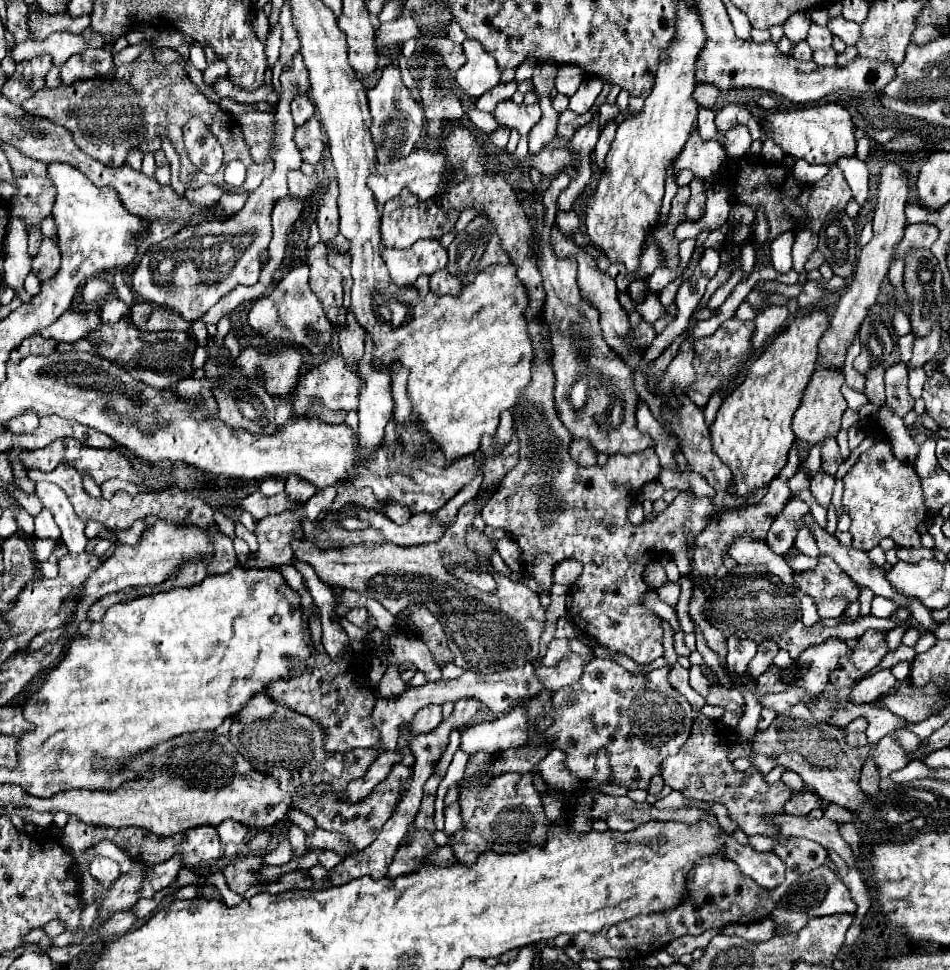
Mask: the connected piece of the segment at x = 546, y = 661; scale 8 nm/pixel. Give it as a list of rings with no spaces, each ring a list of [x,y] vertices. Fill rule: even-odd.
[[[554,639],[554,641],[548,645],[548,653],[544,655],[542,665],[552,667],[552,665],[556,665],[562,657],[566,657],[568,653],[570,653],[570,641],[568,641],[568,639]]]

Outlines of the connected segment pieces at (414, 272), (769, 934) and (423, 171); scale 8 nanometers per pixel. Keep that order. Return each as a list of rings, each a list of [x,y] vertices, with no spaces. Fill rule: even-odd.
[[[420,239],[408,249],[384,249],[382,257],[396,285],[412,285],[418,275],[432,275],[448,263],[448,253],[438,239]]]
[[[764,919],[764,921],[758,921],[758,923],[750,923],[750,925],[728,925],[724,927],[726,935],[740,935],[744,937],[746,941],[752,941],[752,943],[760,943],[760,941],[770,941],[776,931],[774,931],[774,921],[772,919]]]
[[[414,149],[408,157],[390,161],[386,165],[376,165],[374,173],[368,177],[368,187],[374,191],[378,203],[384,205],[388,199],[398,195],[398,183],[400,183],[400,191],[402,191],[402,187],[408,187],[420,199],[430,199],[430,197],[440,195],[444,191],[446,177],[450,177],[450,175],[446,173],[446,165],[444,165],[442,153],[426,151],[426,149]]]

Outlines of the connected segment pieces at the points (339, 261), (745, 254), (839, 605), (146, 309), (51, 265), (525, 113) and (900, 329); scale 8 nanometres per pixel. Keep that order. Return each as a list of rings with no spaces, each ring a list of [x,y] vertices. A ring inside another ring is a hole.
[[[328,251],[328,261],[330,265],[334,265],[342,277],[344,277],[344,305],[348,307],[348,295],[350,295],[350,287],[352,287],[352,279],[350,279],[350,255],[342,253],[338,255],[338,251]]]
[[[750,243],[743,246],[741,250],[741,267],[743,271],[743,280],[745,280],[752,272],[756,261],[756,254],[754,248]]]
[[[832,597],[832,599],[816,601],[816,605],[818,605],[820,617],[840,617],[842,609],[848,605],[848,601],[846,601],[846,597]]]
[[[136,301],[136,303],[132,305],[132,309],[130,309],[130,319],[132,319],[134,327],[140,329],[140,331],[144,331],[150,315],[152,315],[156,309],[158,309],[158,305],[152,303],[152,301]]]
[[[44,237],[40,243],[40,251],[32,261],[32,271],[42,279],[52,277],[60,267],[60,247],[58,239],[54,237]]]
[[[504,99],[496,105],[494,109],[494,119],[504,125],[504,127],[516,127],[520,131],[520,135],[528,135],[530,129],[538,123],[540,119],[540,105],[534,103],[534,105],[518,105],[514,103],[512,99]]]
[[[900,303],[894,305],[894,317],[892,317],[892,327],[896,331],[896,335],[906,335],[910,333],[910,321],[908,321],[908,315],[902,311]]]

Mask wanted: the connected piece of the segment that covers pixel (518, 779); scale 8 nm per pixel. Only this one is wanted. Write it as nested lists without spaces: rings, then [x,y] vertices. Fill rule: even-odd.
[[[502,773],[482,775],[472,783],[458,783],[458,803],[464,829],[450,835],[448,847],[462,863],[474,863],[486,849],[516,853],[528,845],[544,845],[550,821],[544,815],[540,793],[532,785],[532,775]]]

